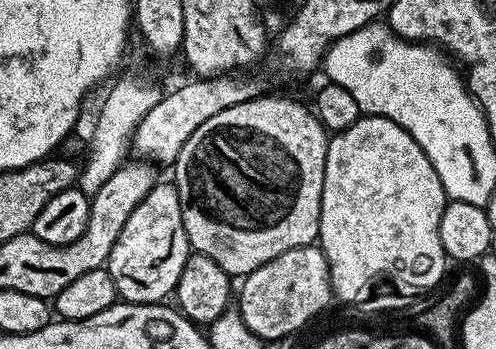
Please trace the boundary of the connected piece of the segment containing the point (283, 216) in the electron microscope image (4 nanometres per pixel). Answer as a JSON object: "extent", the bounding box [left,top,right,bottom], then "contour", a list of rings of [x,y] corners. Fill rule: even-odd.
{"extent":[174,95,329,279],"contour":[[[267,95],[252,97],[246,103],[238,103],[234,107],[226,107],[226,111],[218,111],[218,115],[210,115],[210,119],[206,119],[206,123],[202,123],[202,127],[198,127],[198,131],[194,131],[190,139],[186,139],[186,143],[182,143],[182,151],[178,151],[174,162],[176,168],[174,184],[178,191],[178,199],[182,203],[182,223],[186,227],[189,246],[195,252],[214,259],[214,263],[218,263],[222,271],[240,279],[262,267],[262,263],[278,259],[282,251],[313,244],[320,236],[322,183],[326,175],[326,151],[329,140],[329,130],[317,119],[315,112],[309,106],[307,109],[302,102],[291,101],[288,97],[267,97]]]}

